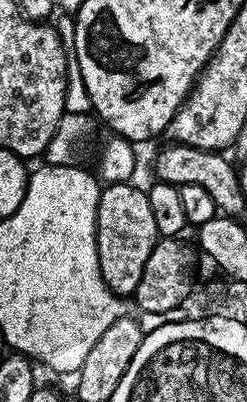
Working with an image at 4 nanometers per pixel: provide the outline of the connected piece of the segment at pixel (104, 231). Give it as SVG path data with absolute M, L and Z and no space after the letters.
M133 182L111 183L102 187L98 202L98 260L102 280L115 296L133 296L143 276L148 255L159 241L156 221L143 188L133 187Z

